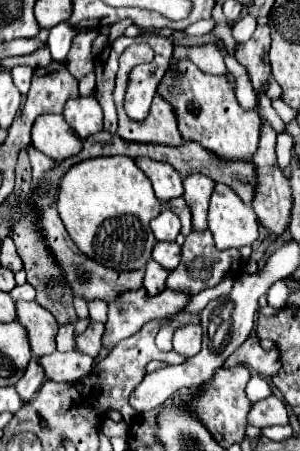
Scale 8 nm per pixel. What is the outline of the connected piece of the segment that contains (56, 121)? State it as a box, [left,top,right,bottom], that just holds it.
[31,115,83,163]

